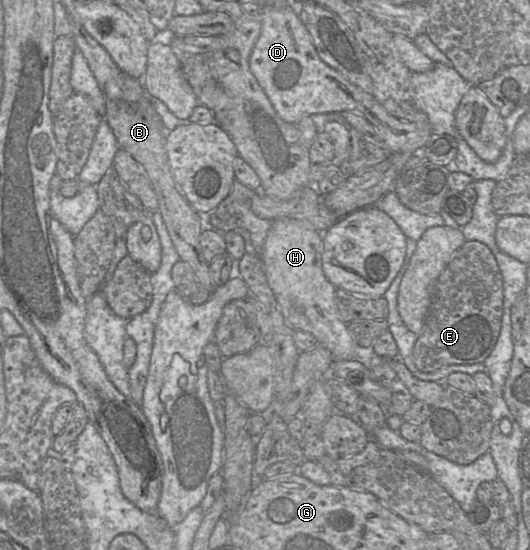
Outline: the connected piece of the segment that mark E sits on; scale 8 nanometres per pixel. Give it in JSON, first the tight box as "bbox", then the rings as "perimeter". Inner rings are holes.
{"bbox":[413,241,503,373],"perimeter":[[[468,241],[455,252],[438,277],[424,329],[413,349],[416,367],[425,373],[448,365],[483,363],[501,330],[503,279],[492,251],[479,241]]]}

